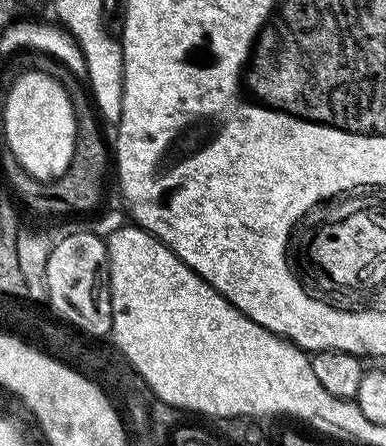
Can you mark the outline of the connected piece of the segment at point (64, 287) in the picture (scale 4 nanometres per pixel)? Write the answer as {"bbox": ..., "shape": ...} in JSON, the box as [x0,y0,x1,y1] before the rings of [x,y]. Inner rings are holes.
{"bbox":[47,232,113,338],"shape":[[[73,232],[54,243],[51,258],[47,258],[47,304],[58,312],[64,323],[87,336],[105,338],[113,331],[111,314],[111,294],[109,293],[109,255],[102,237],[93,232]]]}

